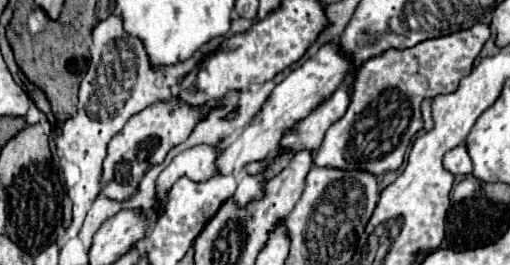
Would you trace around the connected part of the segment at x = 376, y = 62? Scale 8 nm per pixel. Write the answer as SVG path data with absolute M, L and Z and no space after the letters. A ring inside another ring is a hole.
M481 22L469 30L423 40L413 48L389 48L363 62L353 74L347 112L327 128L323 144L315 156L315 166L349 170L361 168L373 174L397 170L403 164L403 156L411 146L411 140L423 128L421 102L425 98L453 92L459 80L471 72L473 60L489 36L489 24ZM411 80L413 84L417 82L417 88L409 86Z

